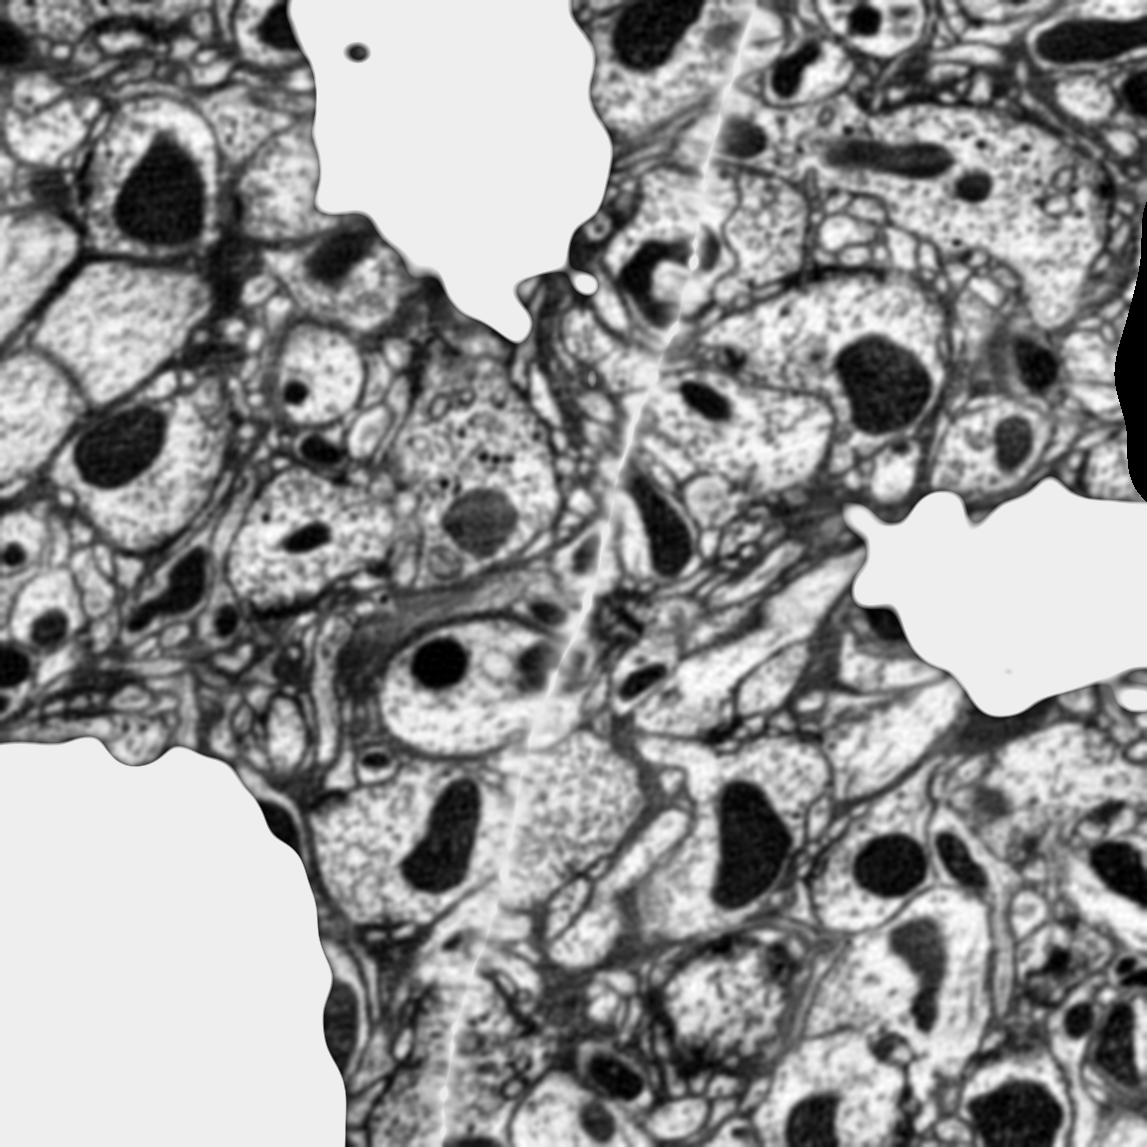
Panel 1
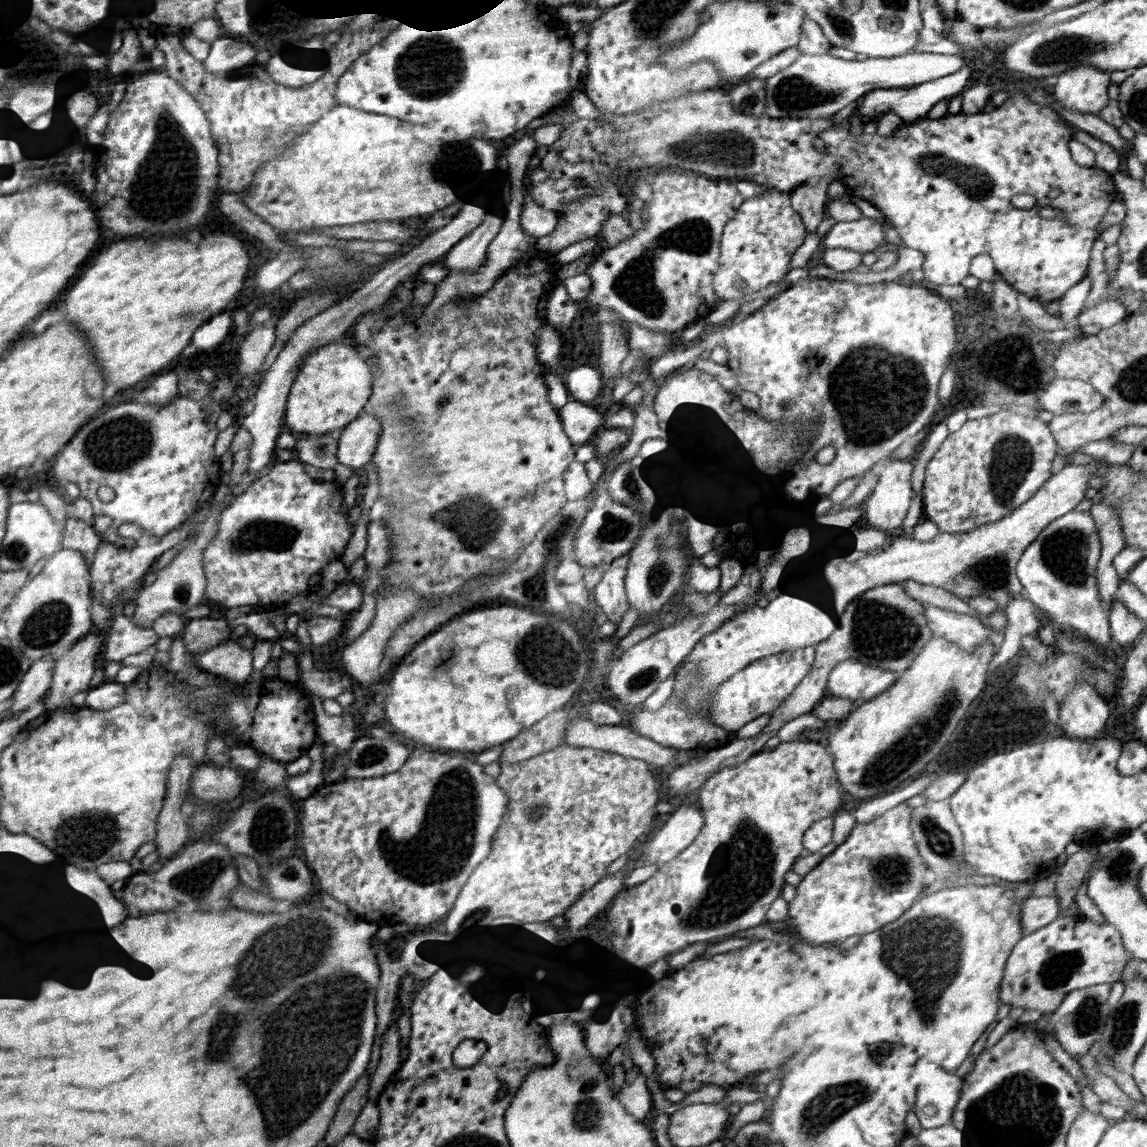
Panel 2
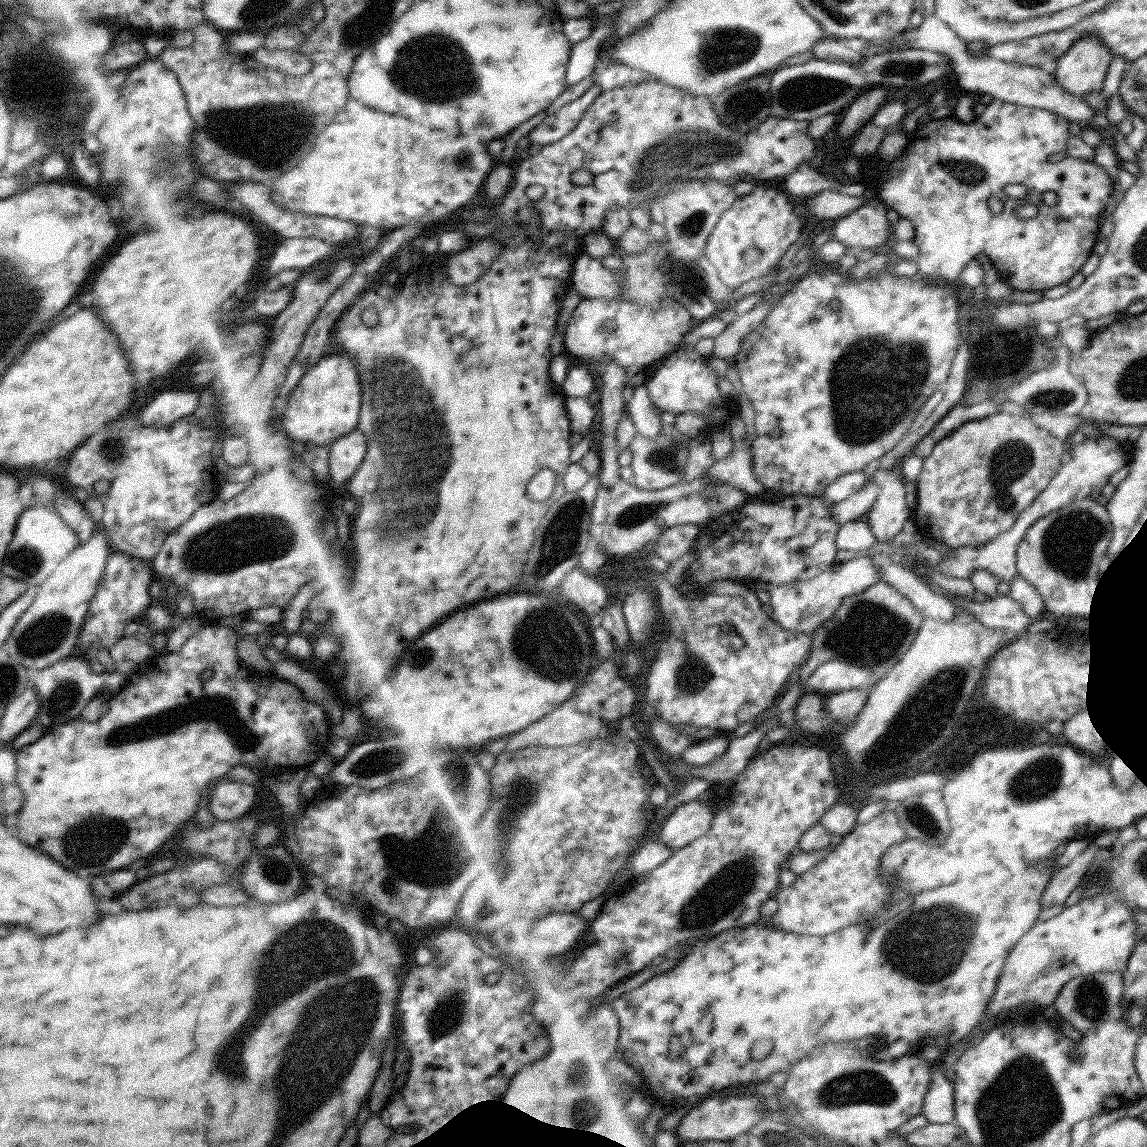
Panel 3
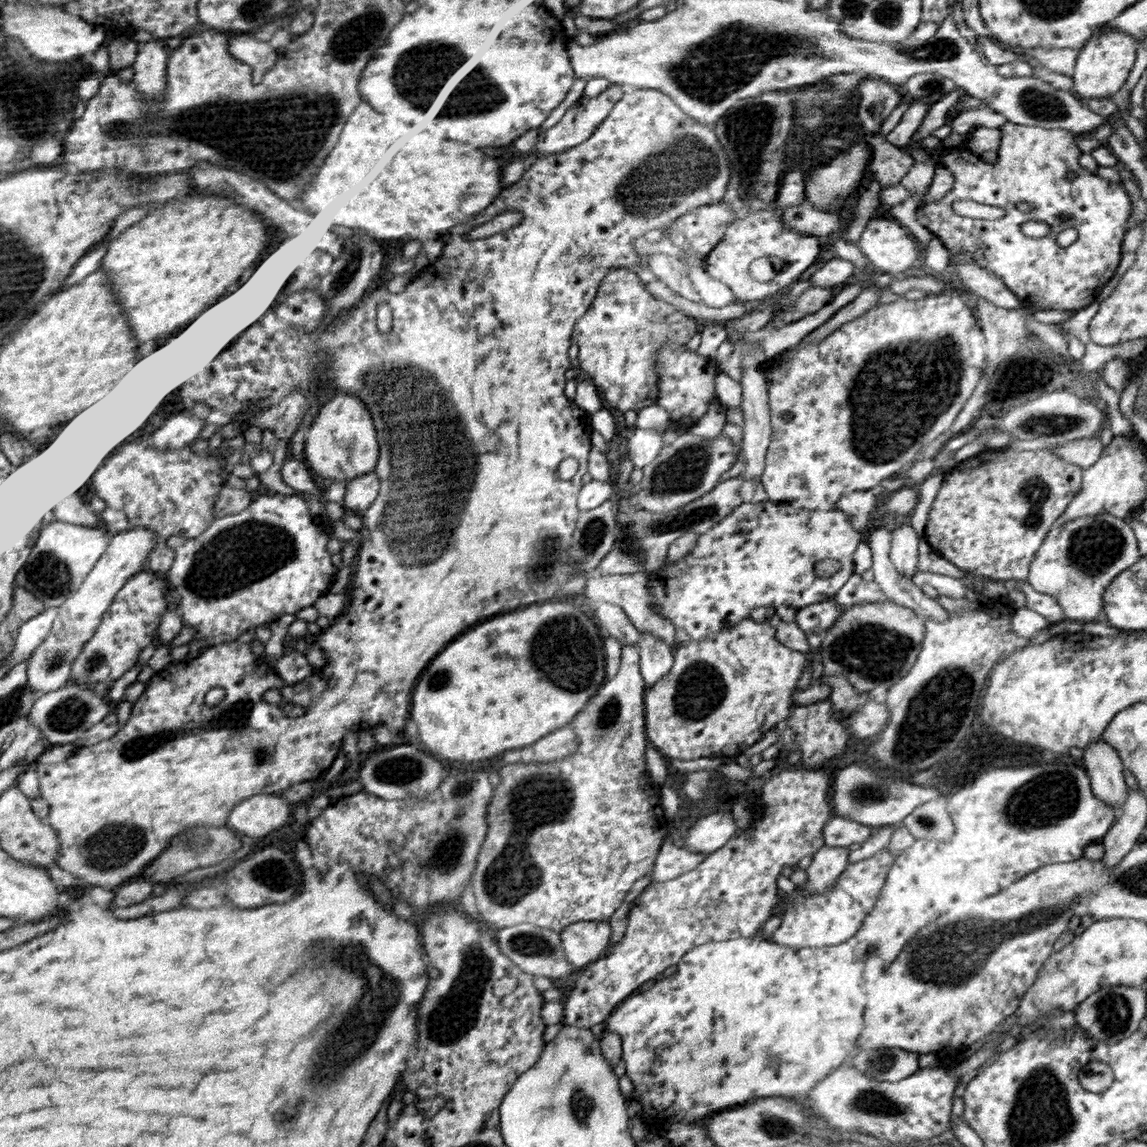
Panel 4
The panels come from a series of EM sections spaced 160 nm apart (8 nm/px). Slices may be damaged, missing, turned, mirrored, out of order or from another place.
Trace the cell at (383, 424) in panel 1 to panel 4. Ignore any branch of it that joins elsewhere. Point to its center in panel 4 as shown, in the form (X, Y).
(362, 492)

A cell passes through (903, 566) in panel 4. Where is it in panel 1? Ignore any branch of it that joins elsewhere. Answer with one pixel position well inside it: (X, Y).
(897, 467)

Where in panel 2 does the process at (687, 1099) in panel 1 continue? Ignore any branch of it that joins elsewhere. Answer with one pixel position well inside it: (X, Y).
(694, 1126)

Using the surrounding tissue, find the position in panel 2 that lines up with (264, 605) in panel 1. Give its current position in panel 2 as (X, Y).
(266, 598)

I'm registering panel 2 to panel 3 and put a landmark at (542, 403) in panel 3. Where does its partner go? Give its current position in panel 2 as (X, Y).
(545, 408)

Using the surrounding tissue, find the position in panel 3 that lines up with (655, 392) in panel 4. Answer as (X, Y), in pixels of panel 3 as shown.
(643, 378)

